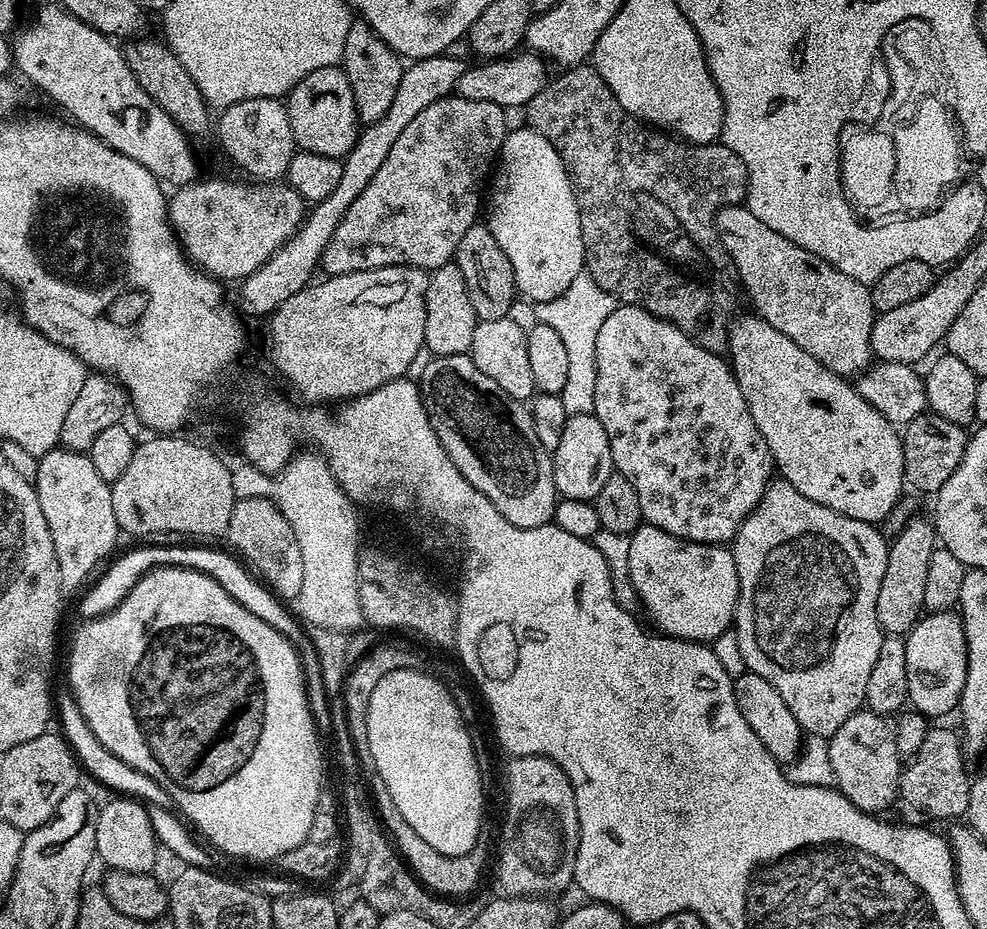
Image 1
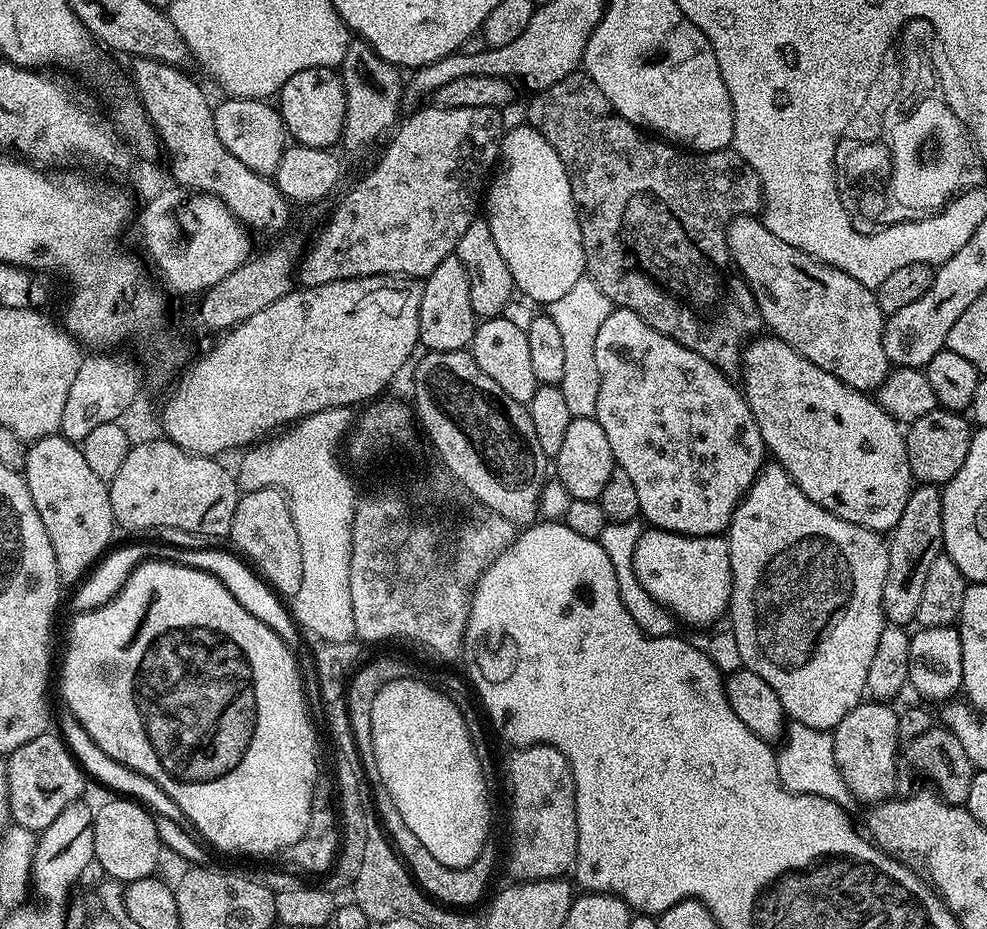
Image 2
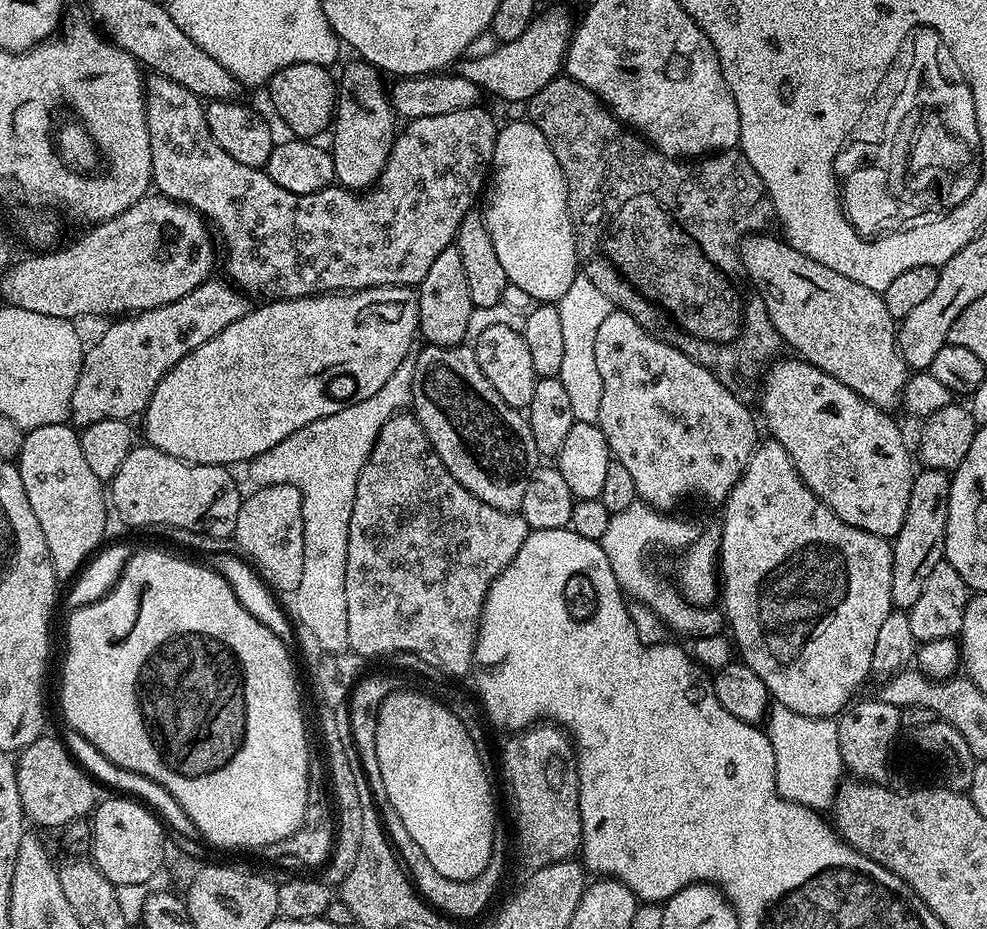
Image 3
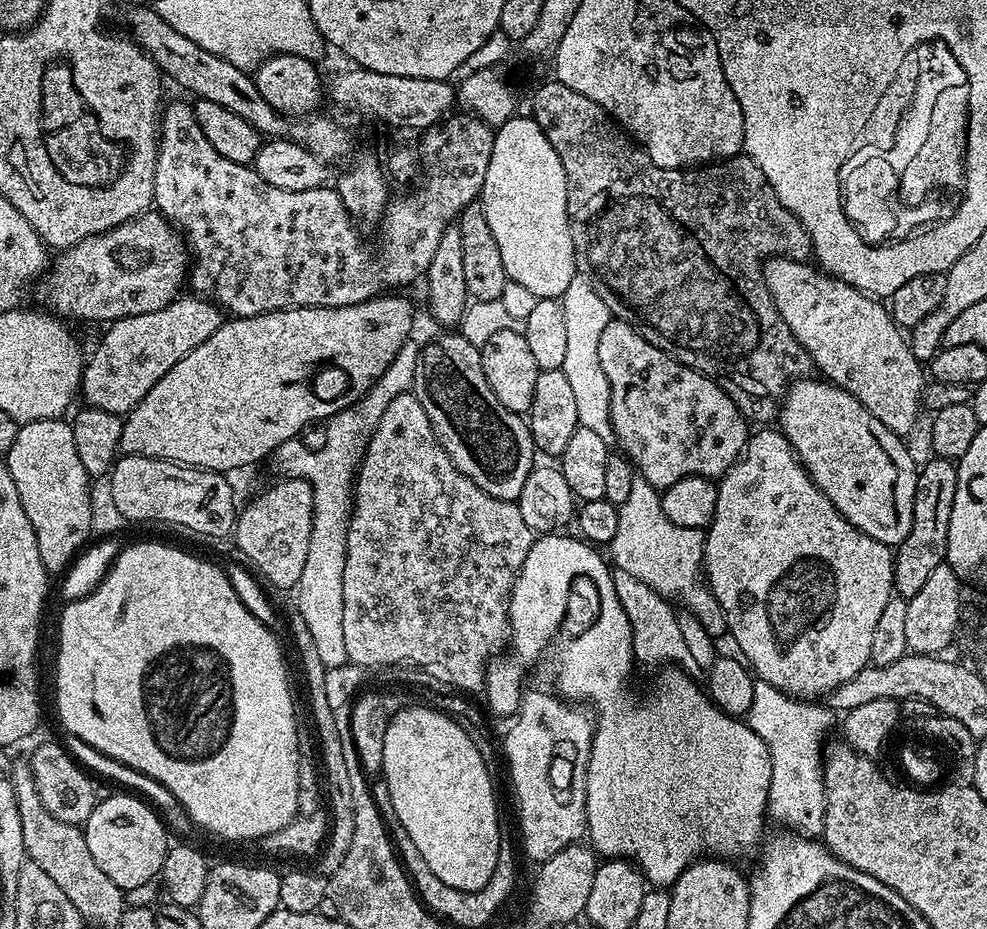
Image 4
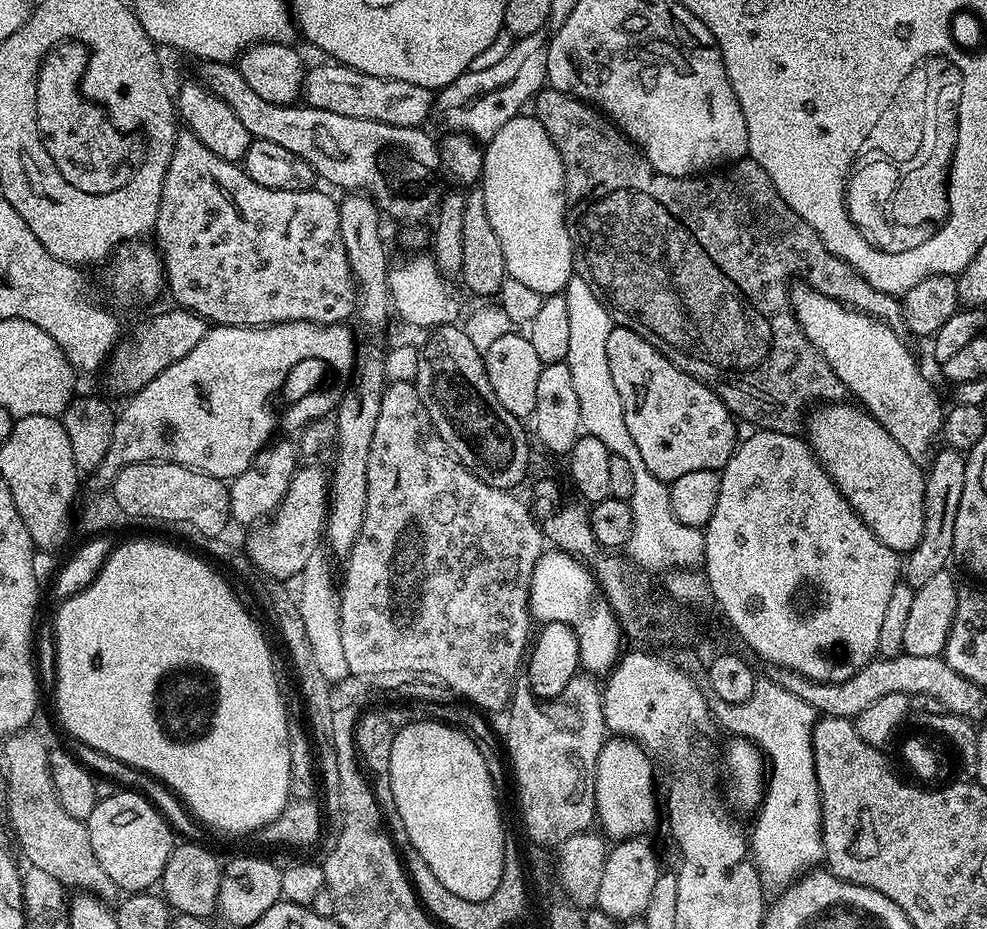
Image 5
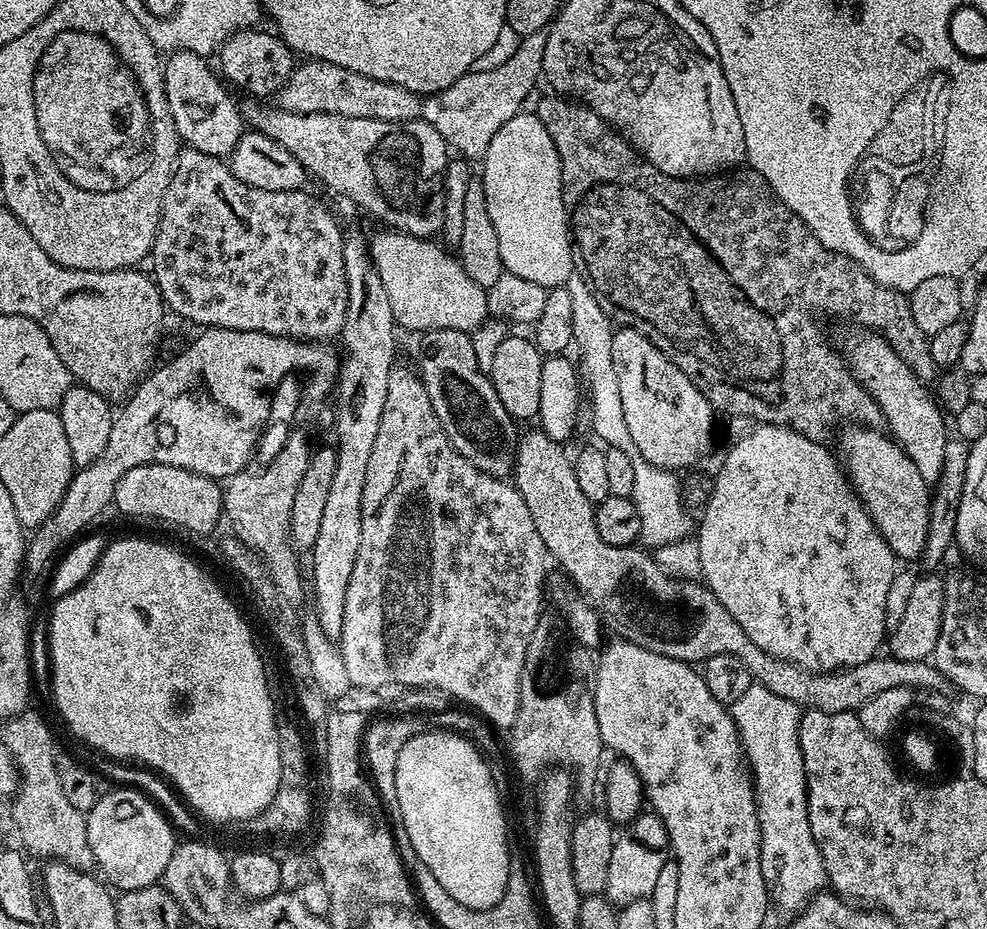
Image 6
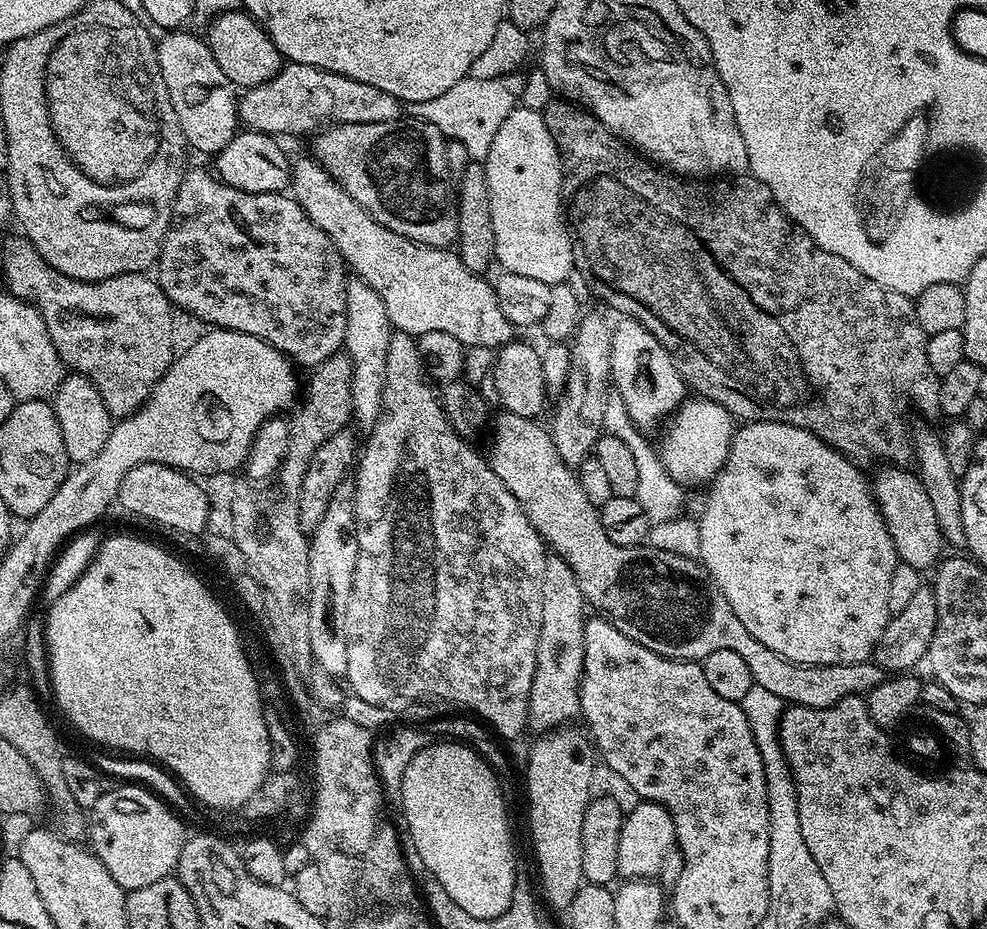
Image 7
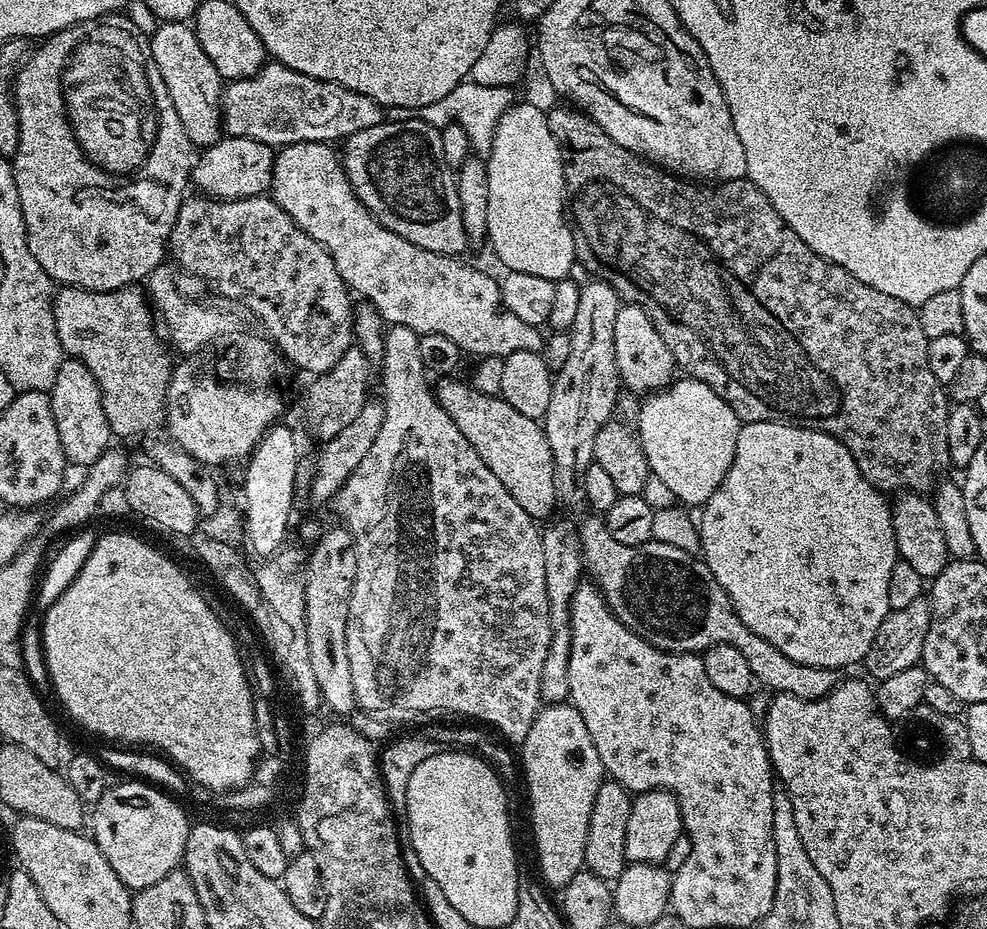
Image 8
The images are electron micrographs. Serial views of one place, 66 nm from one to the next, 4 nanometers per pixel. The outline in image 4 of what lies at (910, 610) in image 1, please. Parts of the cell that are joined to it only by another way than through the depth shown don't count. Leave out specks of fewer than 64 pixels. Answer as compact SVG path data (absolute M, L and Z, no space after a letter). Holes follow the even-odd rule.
M946 457L931 458L916 473L914 490L914 518L910 534L898 545L894 552L892 583L895 595L905 598L918 594L926 583L926 578L934 571L934 566L945 563L948 555L948 531L950 530L950 510L954 510L954 490L958 490L956 464Z

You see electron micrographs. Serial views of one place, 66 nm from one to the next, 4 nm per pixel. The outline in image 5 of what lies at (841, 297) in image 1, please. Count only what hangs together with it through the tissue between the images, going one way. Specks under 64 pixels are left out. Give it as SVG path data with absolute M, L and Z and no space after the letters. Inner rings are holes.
M803 282L797 283L791 289L790 299L792 313L803 328L806 338L810 338L810 342L820 351L822 358L830 362L834 374L838 374L845 389L851 395L853 392L857 396L855 399L864 411L870 413L888 431L890 438L894 438L894 442L898 442L898 446L902 446L902 450L906 450L906 454L910 454L912 460L927 461L933 451L932 439L937 439L941 435L946 412L944 408L940 409L940 400L936 397L931 382L924 377L923 370L916 365L911 350L900 341L901 333L889 324L875 320L873 316L867 316L865 312L858 312L851 306L839 304L834 298L814 290Z

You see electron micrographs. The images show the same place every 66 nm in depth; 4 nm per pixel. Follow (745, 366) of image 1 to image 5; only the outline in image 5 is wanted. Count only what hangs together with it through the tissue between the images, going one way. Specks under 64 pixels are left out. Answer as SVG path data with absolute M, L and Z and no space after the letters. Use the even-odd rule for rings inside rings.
M821 403L807 417L808 436L806 435L806 443L811 448L812 455L826 470L826 474L831 478L836 489L843 494L846 502L850 502L856 515L862 518L864 525L889 550L897 554L907 554L914 546L918 546L918 538L922 538L924 472L921 465L912 460L910 454L906 454L906 450L902 450L902 446L898 446L898 442L894 442L894 438L890 438L888 431L870 413L855 403L852 403L853 405L848 403Z

